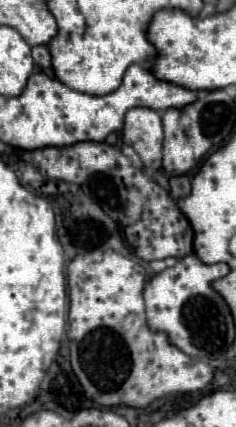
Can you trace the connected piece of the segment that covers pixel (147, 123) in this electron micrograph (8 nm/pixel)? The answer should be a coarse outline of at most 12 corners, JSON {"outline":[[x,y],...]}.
{"outline":[[134,107],[126,113],[122,143],[144,167],[162,165],[158,111]]}

